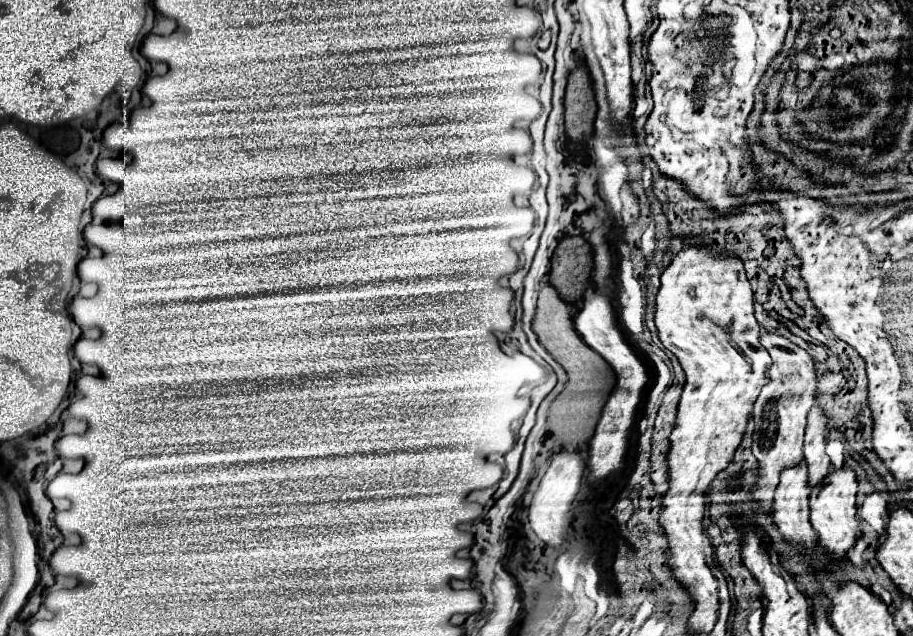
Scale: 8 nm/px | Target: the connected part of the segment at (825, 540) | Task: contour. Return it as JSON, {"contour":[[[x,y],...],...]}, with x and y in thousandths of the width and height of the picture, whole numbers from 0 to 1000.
{"contour":[[[927,730],[916,739],[909,733],[903,761],[894,761],[894,767],[889,767],[887,774],[887,821],[896,836],[898,852],[905,858],[905,868],[913,871],[913,877],[927,874],[942,840],[942,821],[938,818],[938,774],[938,745]]]}

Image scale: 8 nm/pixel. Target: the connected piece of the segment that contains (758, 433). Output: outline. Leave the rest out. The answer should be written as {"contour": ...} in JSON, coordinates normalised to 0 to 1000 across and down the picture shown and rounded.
{"contour":[[[832,516],[832,538],[837,550],[846,560],[846,579],[841,579],[841,604],[832,613],[828,635],[824,642],[824,711],[832,726],[832,752],[828,755],[826,786],[835,789],[835,802],[846,802],[848,767],[852,764],[854,739],[878,723],[878,698],[883,676],[883,651],[894,629],[894,582],[892,566],[885,550],[870,541],[865,531]]]}

